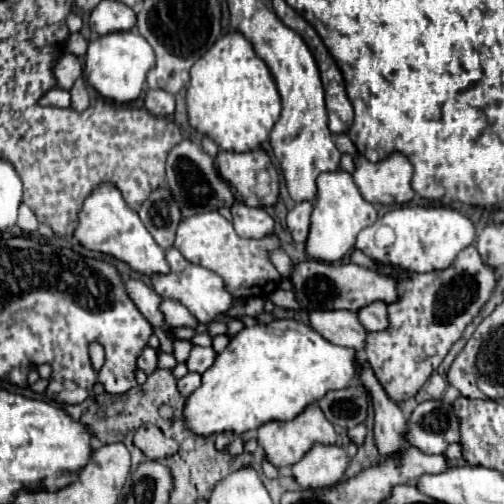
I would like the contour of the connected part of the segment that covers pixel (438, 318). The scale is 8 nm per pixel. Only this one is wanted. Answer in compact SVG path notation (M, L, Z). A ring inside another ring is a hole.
M474 246L464 248L454 264L446 270L394 278L402 300L388 304L390 324L382 332L366 332L366 360L378 382L394 402L412 398L430 374L440 366L450 346L462 336L464 328L474 320L480 308L490 300L496 288L496 268L490 268L478 256Z

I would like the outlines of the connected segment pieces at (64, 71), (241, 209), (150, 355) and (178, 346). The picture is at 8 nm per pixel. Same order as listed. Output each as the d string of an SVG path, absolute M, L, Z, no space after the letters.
M62 52L62 56L58 56L58 60L54 60L54 78L56 78L54 88L70 90L72 84L80 78L80 74L82 74L82 64L80 64L78 56L74 56L70 52Z
M236 202L230 210L234 216L234 230L238 232L238 236L260 240L262 236L274 232L274 220L264 208L250 208L242 202Z
M146 348L138 358L138 368L146 374L152 374L158 368L158 352L154 348Z
M174 340L174 356L178 358L178 362L186 362L188 360L188 354L190 354L190 348L194 344L190 340Z

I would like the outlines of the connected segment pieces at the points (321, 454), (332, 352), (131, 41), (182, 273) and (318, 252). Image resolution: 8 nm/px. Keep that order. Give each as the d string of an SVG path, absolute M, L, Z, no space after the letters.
M314 444L312 450L292 466L294 478L302 488L324 488L340 482L350 458L340 446Z
M272 320L268 324L246 326L238 336L230 340L224 352L216 356L214 366L202 374L202 384L196 388L184 408L184 418L194 434L210 436L232 430L234 434L246 434L260 428L270 420L294 420L306 406L318 402L326 392L348 388L362 374L358 352L352 348L334 346L324 340L314 328L296 320Z
M128 30L128 32L110 32L90 40L84 70L88 76L88 84L96 88L100 96L110 98L118 104L126 104L140 98L146 74L150 68L154 68L154 64L156 60L152 46L136 30Z
M170 246L166 250L166 262L170 266L168 274L152 274L152 288L162 296L162 298L172 298L182 302L202 324L214 320L220 312L226 312L228 308L232 308L232 304L236 302L236 298L224 288L224 282L218 274L198 266L198 264L190 264L180 252L178 248Z
M344 170L322 172L316 180L316 186L318 186L318 194L316 194L314 212L312 212L310 236L306 240L306 252L314 260L338 262L354 250L358 232L374 224L378 214L376 214L376 208L360 196L350 172L344 172Z

